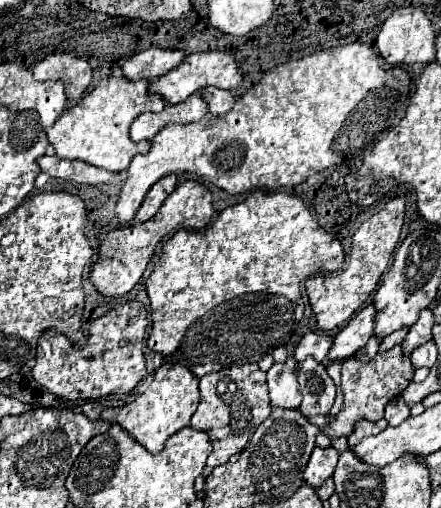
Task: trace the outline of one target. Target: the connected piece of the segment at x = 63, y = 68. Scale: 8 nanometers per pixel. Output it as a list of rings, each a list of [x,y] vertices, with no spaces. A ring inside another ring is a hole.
[[[50,54],[32,66],[32,74],[36,80],[62,80],[70,100],[82,98],[92,80],[90,64],[72,54]]]

